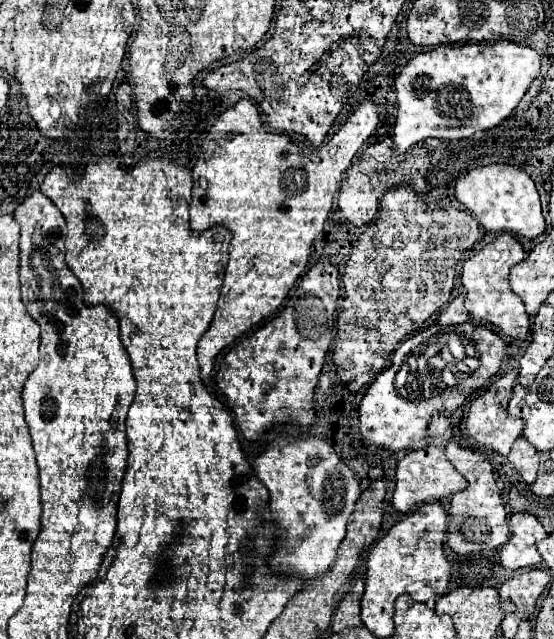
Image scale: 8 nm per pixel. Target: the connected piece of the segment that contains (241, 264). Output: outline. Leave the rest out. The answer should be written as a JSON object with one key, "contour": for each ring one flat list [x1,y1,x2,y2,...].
{"contour":[[242,98,226,112,222,112,214,126,208,132,206,148,200,148,198,162,192,168,194,188,190,204,190,226,196,232,210,228,212,224,222,224,232,230,232,246,228,270,224,284,220,288,220,300,214,314,214,320,206,334,198,342,198,364,204,384,210,388,210,372,214,366,216,354,230,346,238,336,246,334,254,324,270,318,288,296,290,288,304,274,308,266,308,256,314,238,322,232,324,222,328,220,334,194,338,192,342,172,352,164,354,154,362,148,368,136,378,126,378,104,374,100,364,100,358,110,346,120,346,124,324,144,312,146,304,136,266,132,258,108]]}

